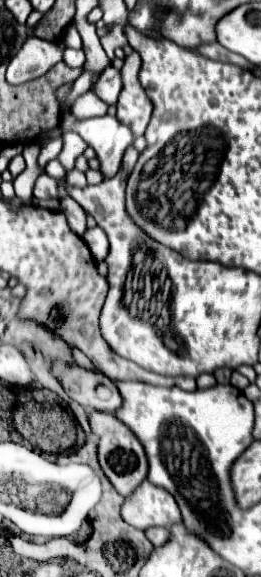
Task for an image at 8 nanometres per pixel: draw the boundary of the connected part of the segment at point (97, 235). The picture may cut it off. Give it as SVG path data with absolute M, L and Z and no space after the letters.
M95 226L95 228L89 228L85 234L83 234L83 240L89 244L93 256L95 256L95 261L100 262L105 259L107 252L109 252L109 240L103 232L103 228Z

